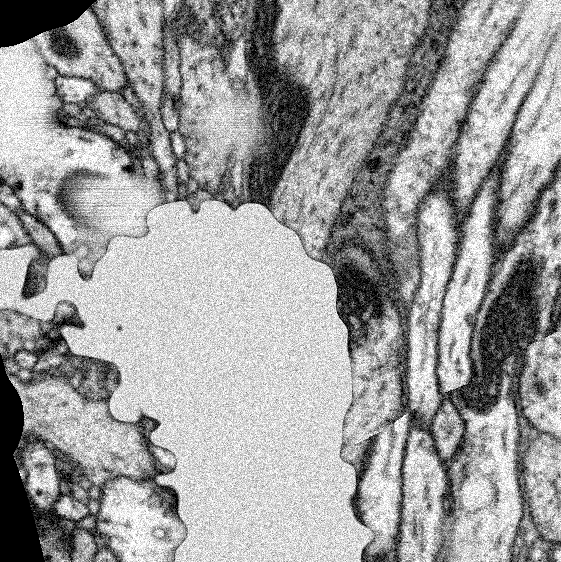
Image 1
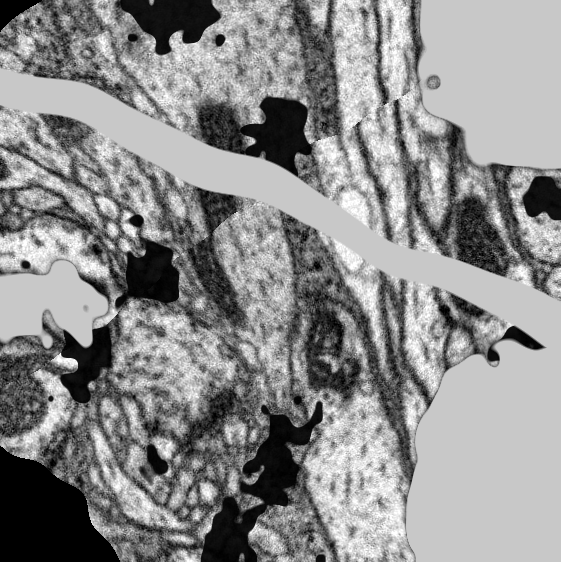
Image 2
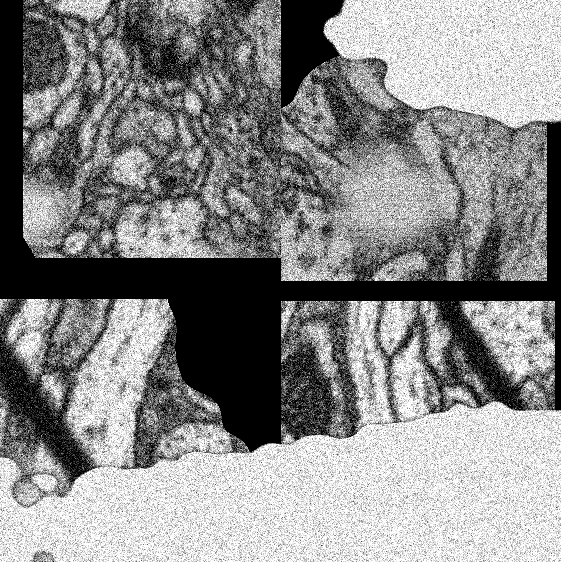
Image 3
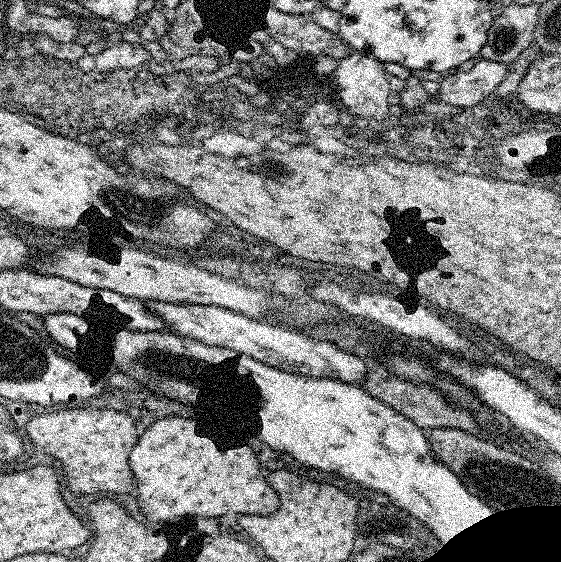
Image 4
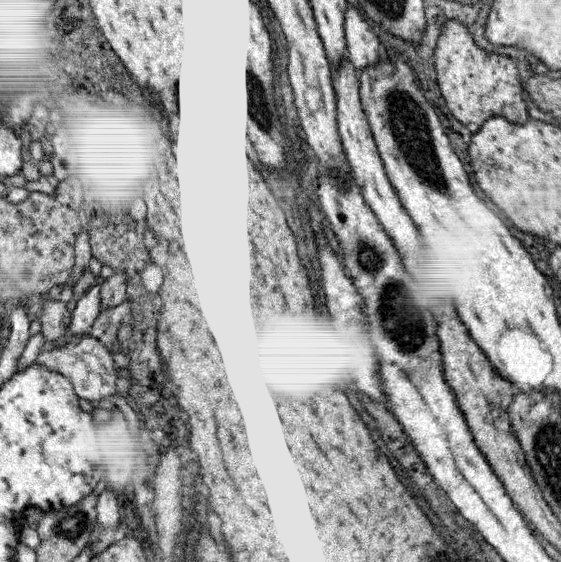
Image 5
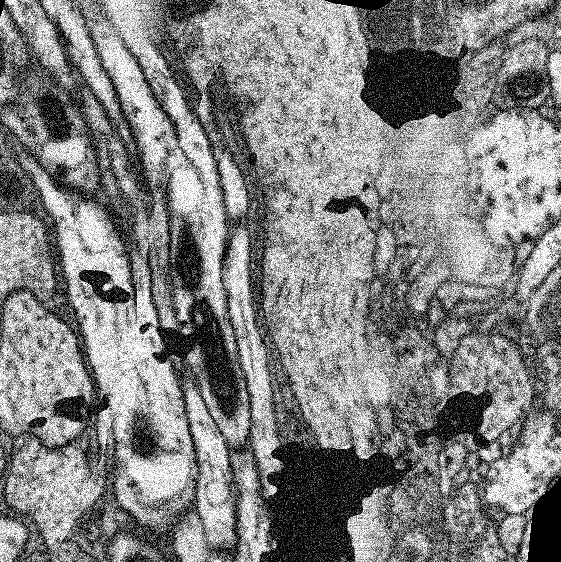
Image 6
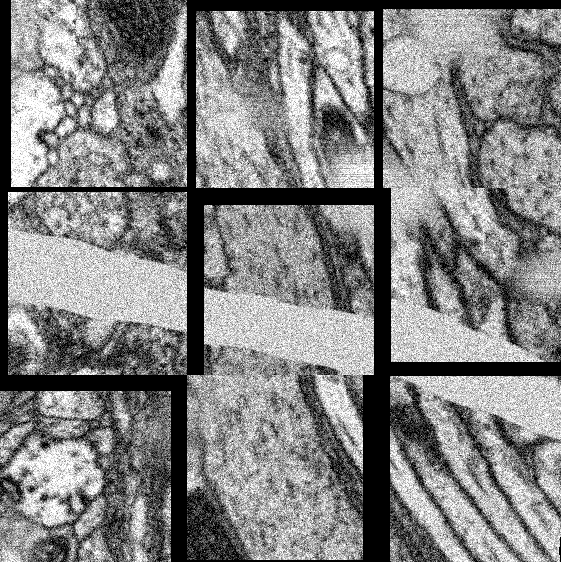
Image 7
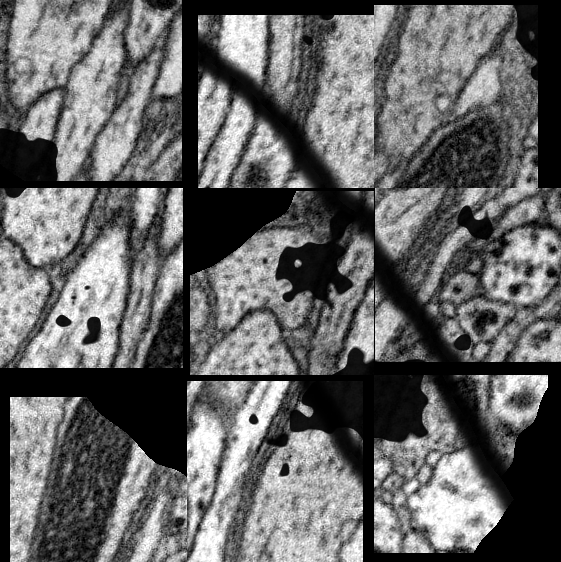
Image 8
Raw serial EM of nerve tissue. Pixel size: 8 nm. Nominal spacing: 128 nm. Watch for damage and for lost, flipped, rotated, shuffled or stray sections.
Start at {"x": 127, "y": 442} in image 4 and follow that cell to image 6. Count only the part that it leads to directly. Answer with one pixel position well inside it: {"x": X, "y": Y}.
{"x": 54, "y": 487}

